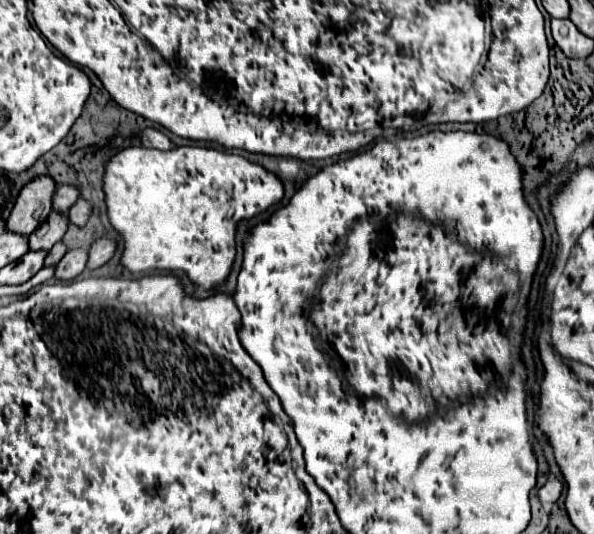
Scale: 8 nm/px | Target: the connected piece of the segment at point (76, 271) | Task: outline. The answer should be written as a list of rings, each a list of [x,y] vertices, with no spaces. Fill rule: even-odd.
[[[69,250],[55,266],[55,278],[73,280],[85,270],[85,264],[87,264],[87,250]]]

